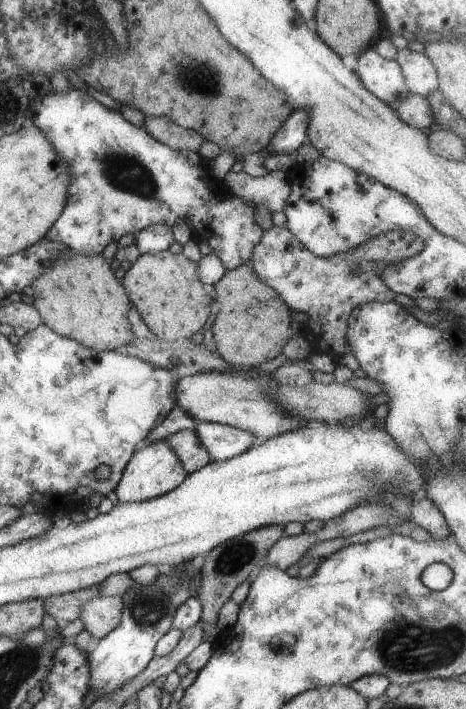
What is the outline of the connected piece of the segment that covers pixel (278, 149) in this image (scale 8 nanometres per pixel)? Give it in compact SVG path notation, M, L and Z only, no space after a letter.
M292 111L286 123L272 136L267 145L270 155L294 155L307 139L307 113Z

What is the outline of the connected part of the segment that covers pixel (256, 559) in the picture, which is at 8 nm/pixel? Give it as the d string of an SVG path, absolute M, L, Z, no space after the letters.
M269 525L263 528L255 529L247 534L228 540L225 544L210 550L202 558L202 583L197 598L202 606L201 624L203 627L203 641L209 641L211 644L216 636L220 634L217 626L217 619L220 609L227 602L235 588L244 581L254 580L259 574L259 570L266 564L266 558L272 546L280 540L284 527L281 525Z

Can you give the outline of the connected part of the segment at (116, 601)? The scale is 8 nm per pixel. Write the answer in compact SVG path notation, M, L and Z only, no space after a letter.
M99 596L82 606L78 619L83 623L83 630L88 632L96 643L118 627L122 612L123 603L120 596Z

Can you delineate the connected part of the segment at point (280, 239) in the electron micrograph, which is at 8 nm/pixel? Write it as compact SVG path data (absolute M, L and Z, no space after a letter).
M273 226L263 232L248 264L255 276L276 291L292 312L308 314L314 322L322 325L324 348L320 350L330 354L338 364L344 352L353 354L346 343L348 318L352 310L370 301L393 301L394 293L382 283L381 272L388 267L388 263L414 257L422 250L422 240L412 232L391 231L350 253L316 257L294 239L287 227Z

